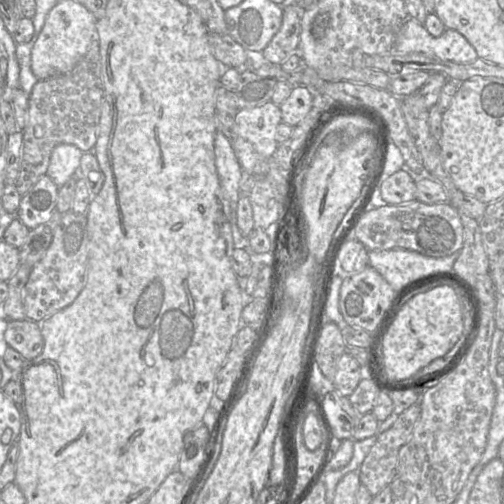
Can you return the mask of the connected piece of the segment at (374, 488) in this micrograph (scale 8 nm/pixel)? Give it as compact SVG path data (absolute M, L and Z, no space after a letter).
M419 401L405 409L394 424L378 436L358 469L361 484L372 496L390 485L397 473L398 452L410 439L421 413Z

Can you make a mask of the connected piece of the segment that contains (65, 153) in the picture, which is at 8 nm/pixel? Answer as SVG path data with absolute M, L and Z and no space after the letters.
M58 144L54 147L46 174L61 187L78 174L83 152L73 144Z

